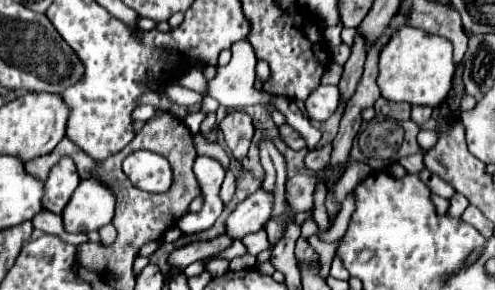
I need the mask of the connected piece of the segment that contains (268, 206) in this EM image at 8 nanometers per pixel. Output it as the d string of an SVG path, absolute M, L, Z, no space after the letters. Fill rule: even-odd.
M259 188L251 196L247 196L243 202L237 204L237 208L227 218L227 234L231 238L243 238L245 234L261 230L273 210L273 194L265 192L265 188Z

